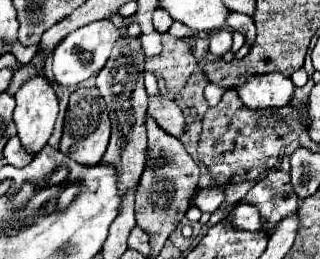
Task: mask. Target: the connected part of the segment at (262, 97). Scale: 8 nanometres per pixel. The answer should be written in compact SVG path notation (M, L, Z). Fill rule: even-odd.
M280 72L252 74L234 88L246 108L280 108L290 102L294 84Z

